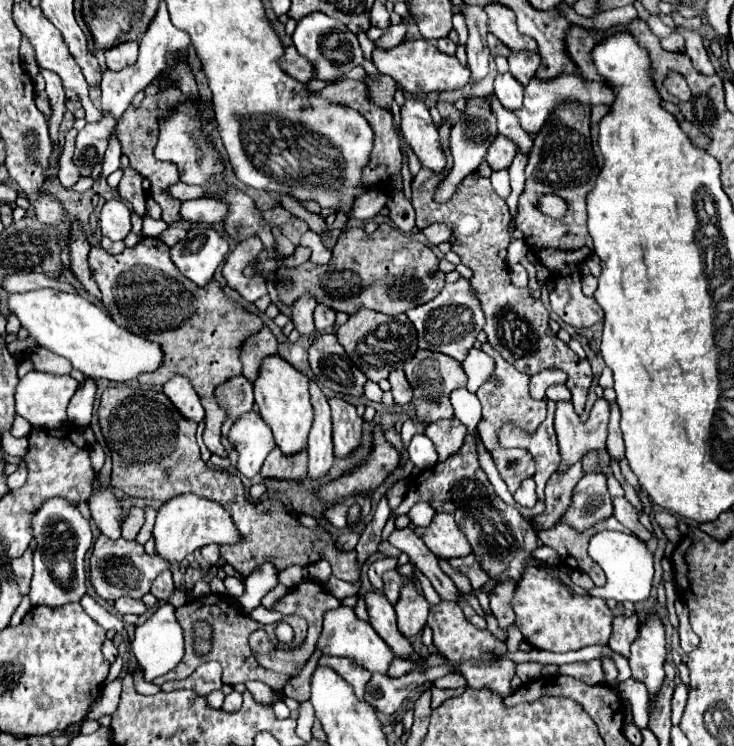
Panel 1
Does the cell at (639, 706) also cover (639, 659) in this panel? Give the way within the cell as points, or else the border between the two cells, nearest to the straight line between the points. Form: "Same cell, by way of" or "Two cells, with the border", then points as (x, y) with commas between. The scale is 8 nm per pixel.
Two cells, with the border (631, 676), (632, 678), (634, 678), (634, 680), (642, 682), (642, 684), (644, 684), (644, 686), (648, 688), (648, 710), (651, 712)

